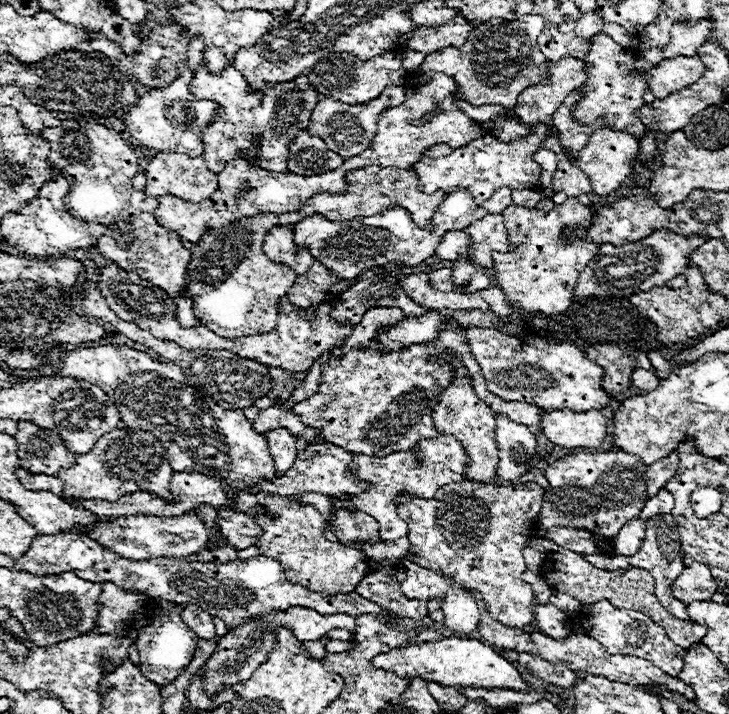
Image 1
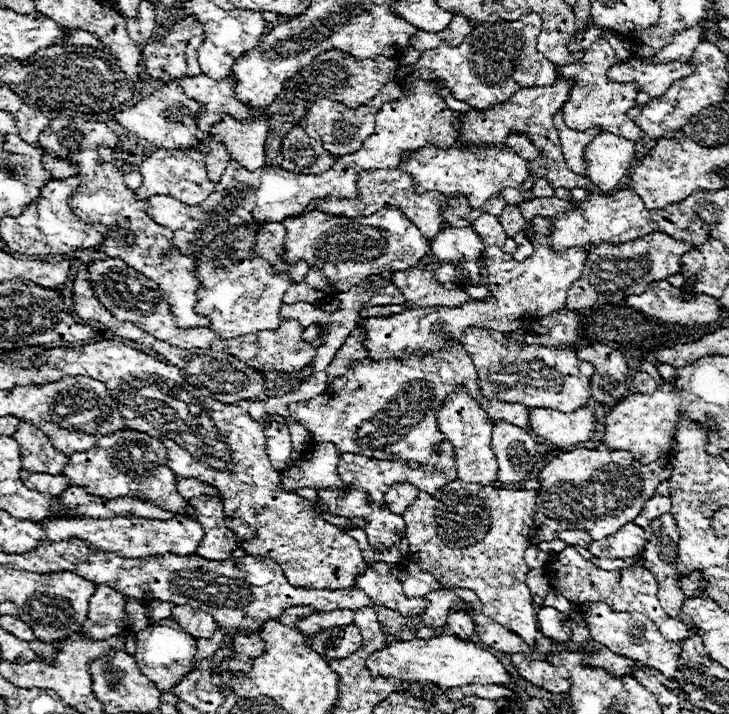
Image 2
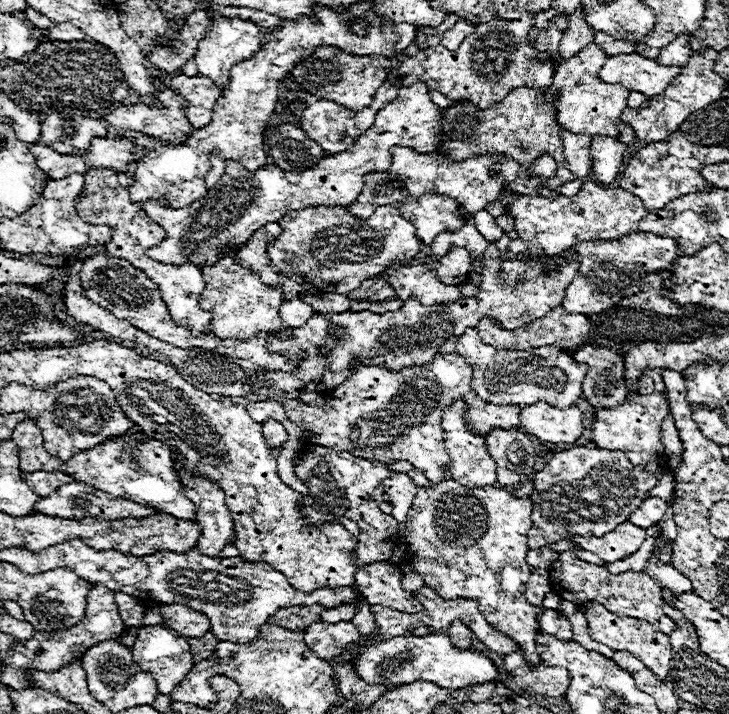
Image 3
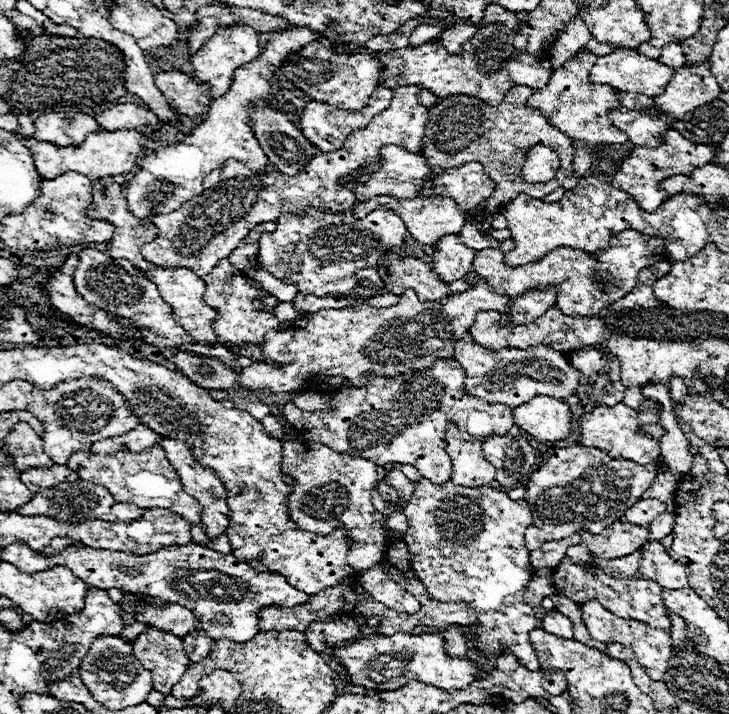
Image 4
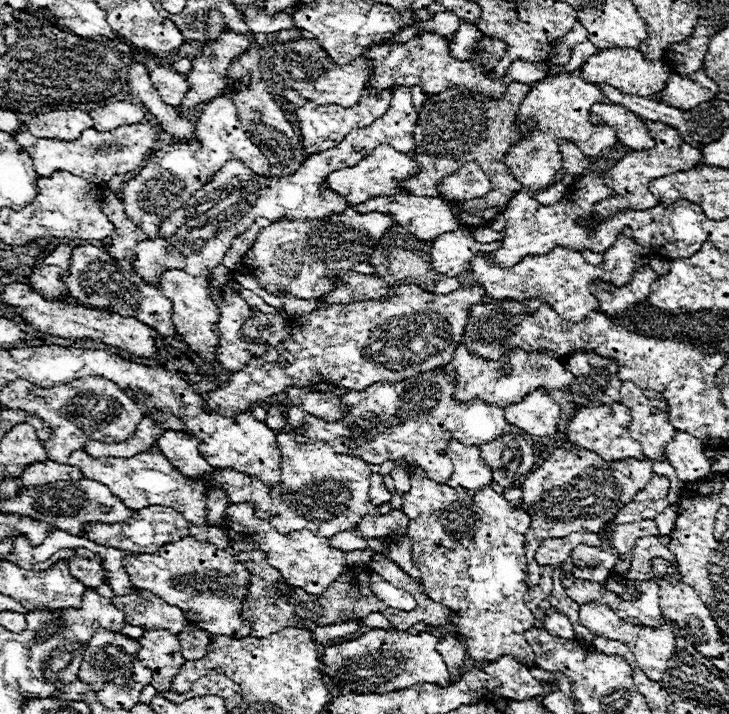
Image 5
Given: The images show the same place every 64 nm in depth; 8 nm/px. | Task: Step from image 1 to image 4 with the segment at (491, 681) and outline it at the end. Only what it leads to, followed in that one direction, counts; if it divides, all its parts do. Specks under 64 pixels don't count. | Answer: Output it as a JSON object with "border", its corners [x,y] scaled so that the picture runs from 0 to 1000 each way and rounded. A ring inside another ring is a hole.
{"border":[[[508,888],[480,905],[458,908],[455,922],[461,922],[469,936],[475,936],[475,941],[480,941],[480,952],[486,952],[486,958],[497,958],[499,964],[519,964],[519,969],[551,964],[551,958],[568,952],[595,958],[609,966],[626,966],[639,964],[645,955],[656,952],[664,944],[664,936],[639,919],[615,922],[609,894],[604,888]]]}

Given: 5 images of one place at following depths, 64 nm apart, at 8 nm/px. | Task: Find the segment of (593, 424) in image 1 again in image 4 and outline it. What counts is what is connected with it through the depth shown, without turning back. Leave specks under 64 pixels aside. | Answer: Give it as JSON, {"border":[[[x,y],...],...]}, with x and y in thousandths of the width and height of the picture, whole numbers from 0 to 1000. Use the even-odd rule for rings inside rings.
{"border":[[[735,555],[733,560],[705,571],[705,591],[738,616],[774,616],[785,605],[785,574],[768,560]]]}

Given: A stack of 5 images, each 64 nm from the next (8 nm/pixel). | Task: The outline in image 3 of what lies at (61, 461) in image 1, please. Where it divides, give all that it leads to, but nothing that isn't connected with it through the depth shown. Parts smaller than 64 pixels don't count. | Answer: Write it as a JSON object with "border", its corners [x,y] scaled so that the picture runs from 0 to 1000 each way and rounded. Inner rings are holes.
{"border":[[[33,588],[16,608],[16,616],[27,625],[27,658],[47,661],[47,658],[82,658],[88,650],[82,641],[74,641],[60,627],[60,613],[55,599],[44,588]]]}

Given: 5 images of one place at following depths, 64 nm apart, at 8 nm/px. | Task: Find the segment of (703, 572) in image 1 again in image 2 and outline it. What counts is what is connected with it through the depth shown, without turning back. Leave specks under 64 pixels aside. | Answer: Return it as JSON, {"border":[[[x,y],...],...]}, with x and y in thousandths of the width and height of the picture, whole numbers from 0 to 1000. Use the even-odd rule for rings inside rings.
{"border":[[[952,798],[949,804],[933,807],[930,821],[936,824],[941,838],[960,838],[966,829],[966,812],[963,812],[963,798]]]}

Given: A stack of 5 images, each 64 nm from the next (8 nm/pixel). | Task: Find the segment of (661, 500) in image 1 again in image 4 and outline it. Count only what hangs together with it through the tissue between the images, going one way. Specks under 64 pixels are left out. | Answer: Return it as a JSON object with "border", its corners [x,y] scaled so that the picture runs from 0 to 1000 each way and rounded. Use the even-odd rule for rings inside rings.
{"border":[[[878,700],[875,711],[864,711],[864,717],[859,717],[859,723],[853,725],[856,731],[864,734],[892,734],[897,731],[908,717],[914,714],[914,706],[905,700]]]}

